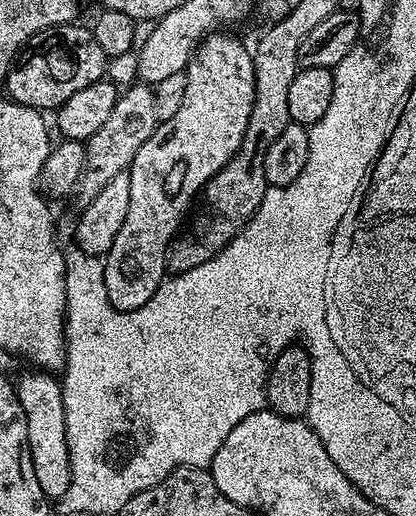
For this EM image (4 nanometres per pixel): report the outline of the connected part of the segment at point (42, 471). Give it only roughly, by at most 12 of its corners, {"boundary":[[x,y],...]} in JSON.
{"boundary":[[18,379],[30,459],[48,499],[71,483],[60,381]]}

